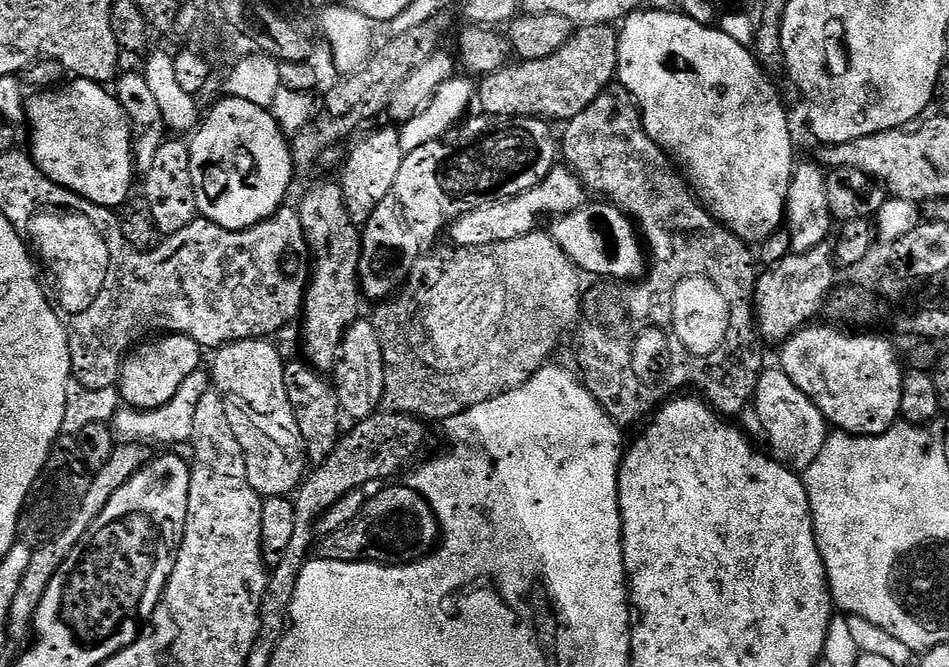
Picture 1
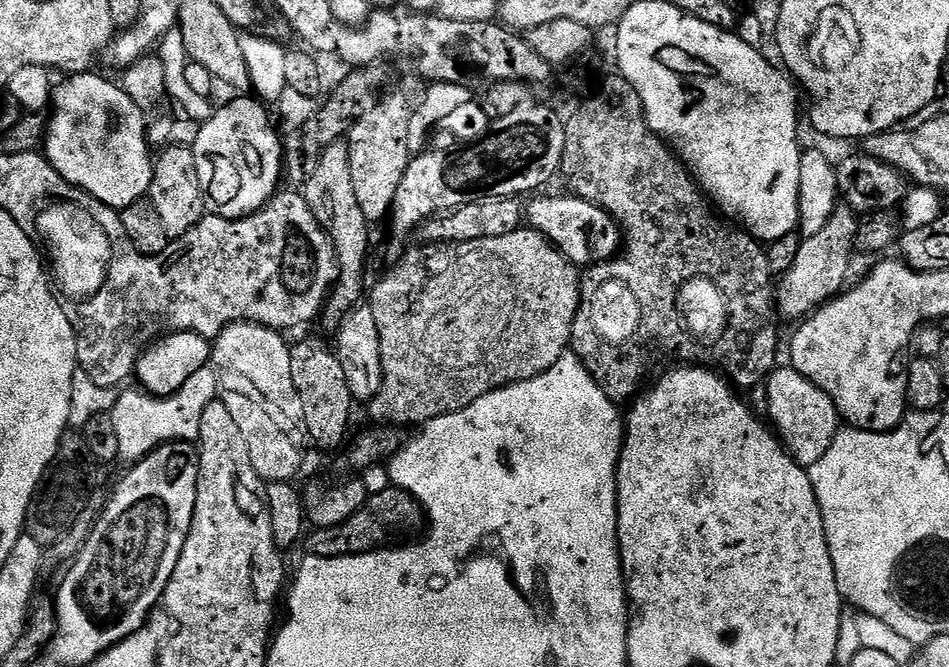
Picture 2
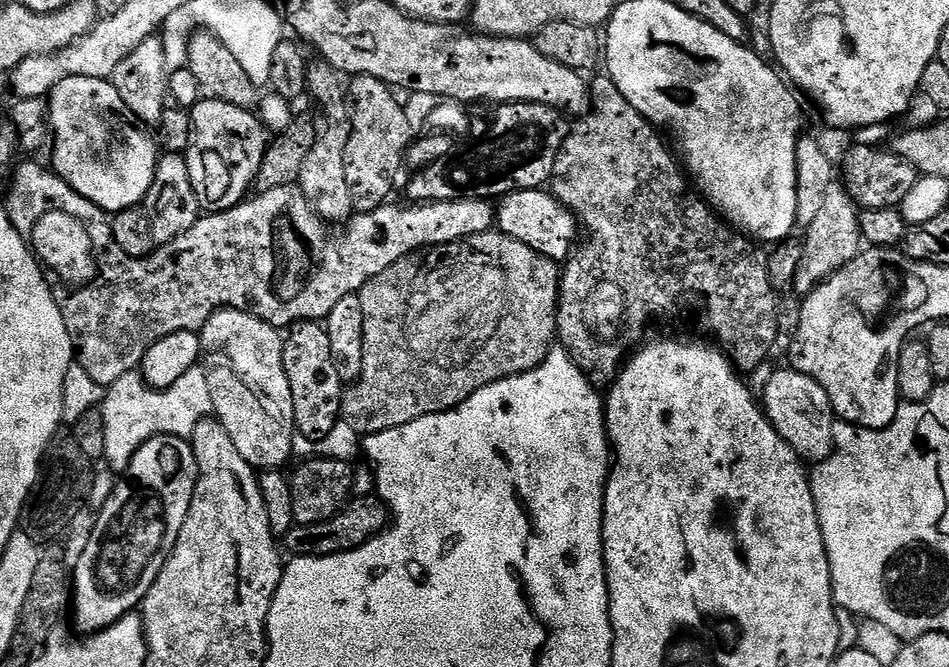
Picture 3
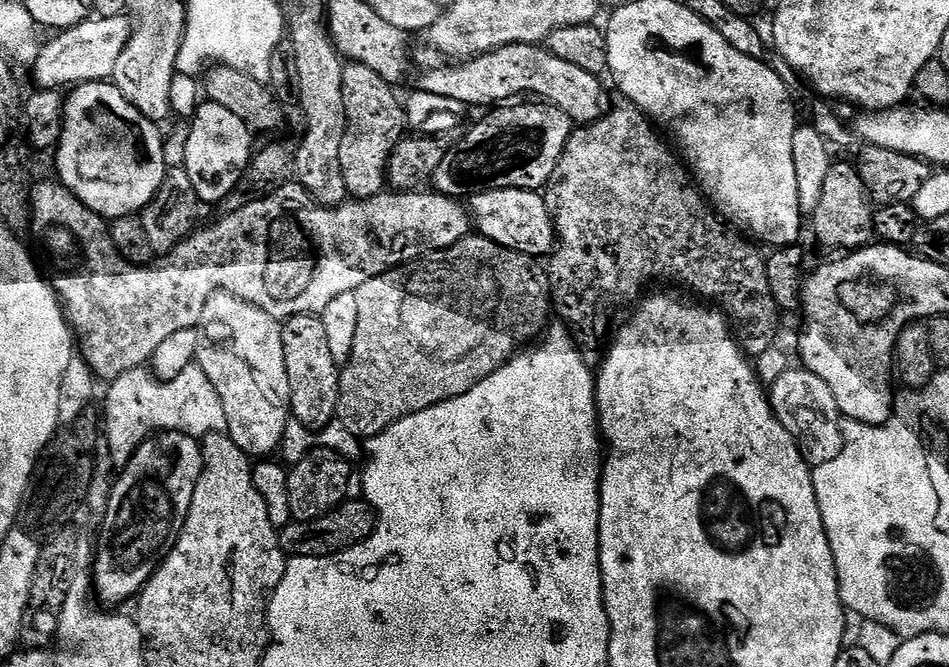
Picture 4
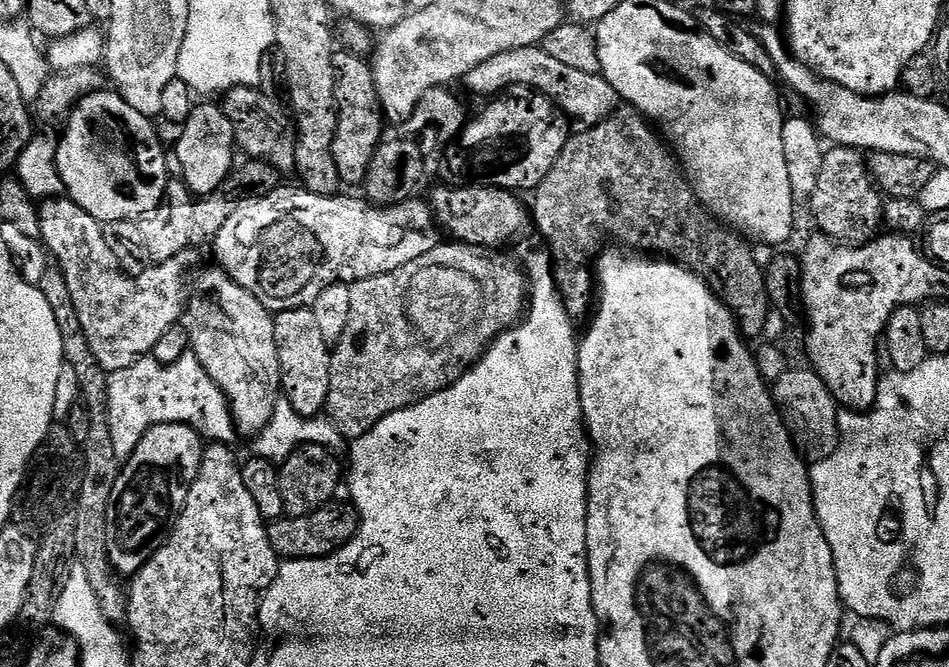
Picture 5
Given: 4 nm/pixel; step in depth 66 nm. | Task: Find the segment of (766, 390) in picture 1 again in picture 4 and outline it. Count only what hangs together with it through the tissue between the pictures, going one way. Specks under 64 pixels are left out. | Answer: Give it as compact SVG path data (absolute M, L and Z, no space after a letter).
M795 366L784 372L770 384L772 413L786 426L786 430L796 440L800 453L809 465L815 466L834 462L844 449L844 435L840 429L840 407L834 402L834 394L830 394L830 386L818 378L818 374L809 372L803 366Z

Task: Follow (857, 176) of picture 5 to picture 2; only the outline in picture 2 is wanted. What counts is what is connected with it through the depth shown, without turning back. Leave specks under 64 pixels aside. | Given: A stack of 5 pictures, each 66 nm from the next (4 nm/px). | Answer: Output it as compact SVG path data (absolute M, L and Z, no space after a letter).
M838 208L822 230L801 241L793 262L774 284L774 308L779 315L781 312L788 320L803 321L845 287L844 275L850 266L850 250L854 248L857 232L859 223L855 213L848 208Z

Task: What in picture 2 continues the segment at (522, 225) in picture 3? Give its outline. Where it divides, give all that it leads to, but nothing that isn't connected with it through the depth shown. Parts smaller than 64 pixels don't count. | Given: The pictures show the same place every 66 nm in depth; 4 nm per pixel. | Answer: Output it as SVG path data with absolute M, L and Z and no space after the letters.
M575 194L567 195L537 195L532 198L537 198L537 200L532 200L526 204L527 227L543 236L574 266L603 264L604 261L613 259L622 244L622 233L616 221L598 205L581 200Z

